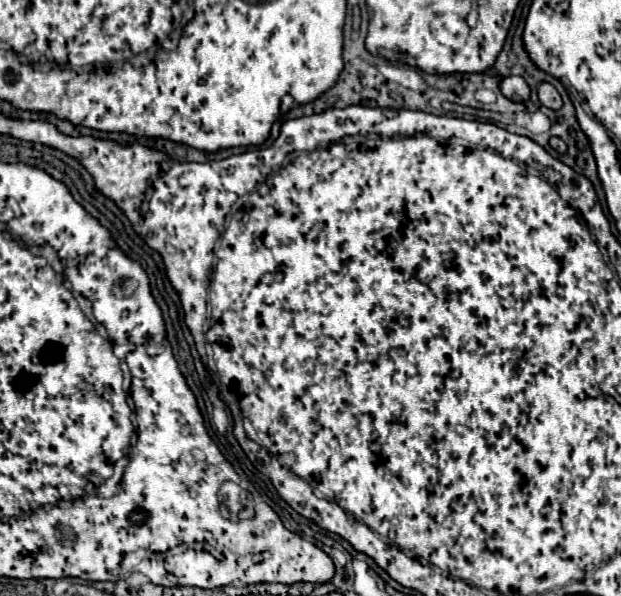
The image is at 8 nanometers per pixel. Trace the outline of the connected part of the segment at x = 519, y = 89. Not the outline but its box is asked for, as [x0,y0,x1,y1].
[500,76,530,102]

